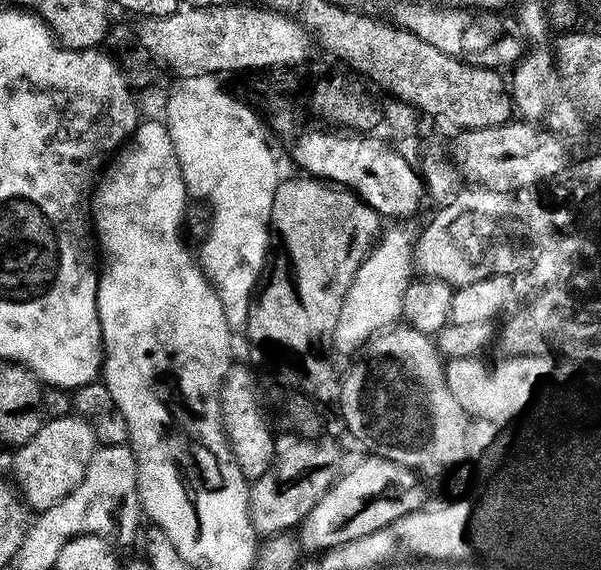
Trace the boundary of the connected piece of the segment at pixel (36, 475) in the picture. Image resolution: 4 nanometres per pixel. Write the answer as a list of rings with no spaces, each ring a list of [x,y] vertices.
[[[79,414],[52,416],[43,421],[41,428],[28,442],[15,449],[16,457],[12,460],[10,472],[15,487],[33,509],[43,510],[54,506],[54,502],[62,502],[74,486],[84,481],[90,458],[98,447],[96,432],[91,426]]]

